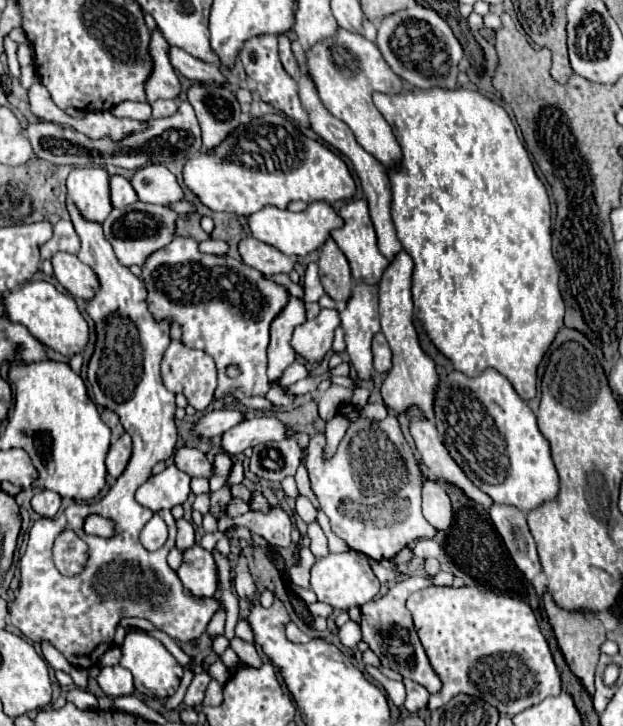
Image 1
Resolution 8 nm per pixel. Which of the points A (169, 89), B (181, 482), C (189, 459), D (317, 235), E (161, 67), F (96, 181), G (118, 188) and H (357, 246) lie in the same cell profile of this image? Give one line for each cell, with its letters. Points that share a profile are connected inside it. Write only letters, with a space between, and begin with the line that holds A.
A E
B
C
D
F
G
H

